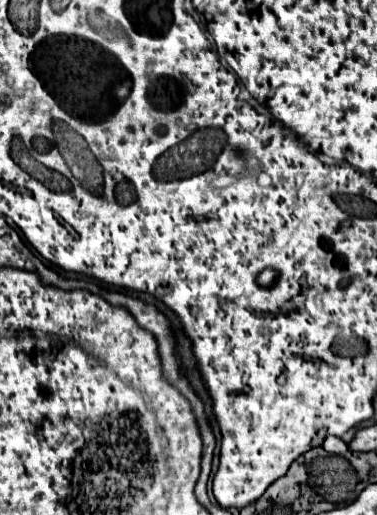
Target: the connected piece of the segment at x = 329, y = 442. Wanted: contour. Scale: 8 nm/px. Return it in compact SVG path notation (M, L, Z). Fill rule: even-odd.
M327 437L323 441L323 449L327 453L335 453L335 455L345 455L347 453L347 443L341 437Z

